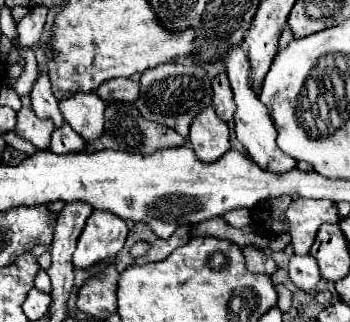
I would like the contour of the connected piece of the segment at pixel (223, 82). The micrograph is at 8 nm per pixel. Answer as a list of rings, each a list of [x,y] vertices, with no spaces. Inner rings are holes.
[[[224,72],[212,78],[212,90],[214,90],[212,106],[214,106],[216,114],[224,122],[230,122],[234,116],[234,100],[232,100],[232,88],[230,88],[228,76]]]

